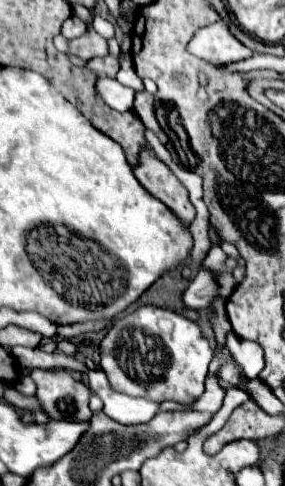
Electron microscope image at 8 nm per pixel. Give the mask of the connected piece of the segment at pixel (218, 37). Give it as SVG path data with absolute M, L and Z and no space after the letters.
M224 21L202 27L188 43L188 53L192 53L216 67L222 67L232 61L242 61L252 55L252 51L248 47L244 47L238 39L232 37L232 33L228 31L228 25Z

